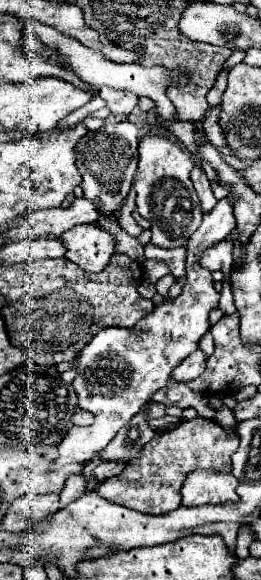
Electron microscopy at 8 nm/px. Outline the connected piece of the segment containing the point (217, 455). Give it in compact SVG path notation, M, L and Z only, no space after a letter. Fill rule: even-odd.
M196 417L182 420L176 430L170 432L156 432L154 442L148 442L140 448L140 456L132 458L122 474L106 478L98 486L98 494L110 502L122 504L132 510L150 512L152 514L166 514L180 506L180 488L190 472L198 468L230 472L232 460L230 456L238 448L238 436L232 430L222 428L214 420Z

